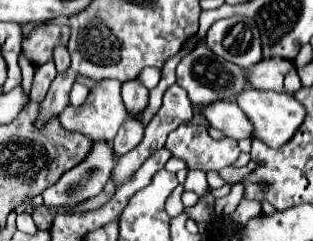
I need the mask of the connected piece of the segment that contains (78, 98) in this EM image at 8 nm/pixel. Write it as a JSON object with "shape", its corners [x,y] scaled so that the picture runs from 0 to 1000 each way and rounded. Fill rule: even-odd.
{"shape":[[[236,340],[236,365],[230,365],[230,382],[224,382],[224,432],[230,432],[230,440],[256,440],[256,432],[275,415],[281,382],[288,382],[288,373],[281,373],[275,349]]]}

